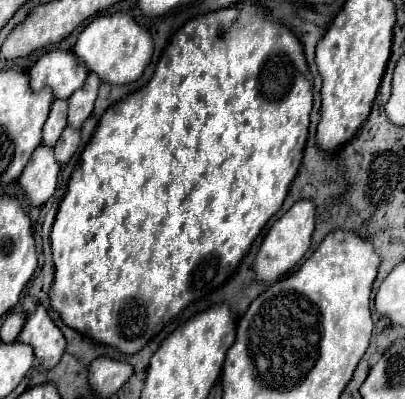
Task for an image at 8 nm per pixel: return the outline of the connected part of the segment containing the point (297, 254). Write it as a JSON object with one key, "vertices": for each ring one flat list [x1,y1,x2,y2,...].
{"vertices":[[298,200,280,220,272,224,268,230,264,242,260,244,260,250,254,260,254,274,260,282,276,282,280,280,292,266,300,262,300,258,310,248,310,238,314,232,314,204,310,200]]}

